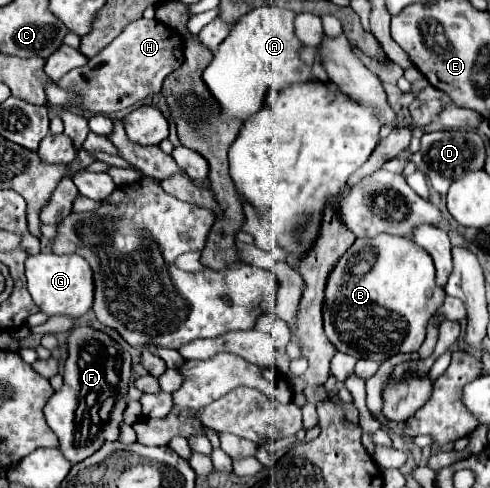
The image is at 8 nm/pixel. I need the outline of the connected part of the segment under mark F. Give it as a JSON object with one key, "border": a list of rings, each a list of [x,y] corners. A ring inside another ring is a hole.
{"border":[[[79,325],[71,331],[71,335],[67,339],[67,351],[69,351],[69,355],[63,365],[63,387],[51,395],[43,413],[45,413],[47,425],[59,437],[61,453],[65,455],[67,461],[71,461],[75,465],[75,463],[87,459],[89,455],[93,455],[95,451],[99,451],[99,447],[103,443],[119,439],[119,425],[123,421],[123,411],[127,407],[127,391],[131,385],[133,371],[131,371],[129,351],[125,351],[109,335],[105,335],[93,327],[87,327],[87,325]]]}

